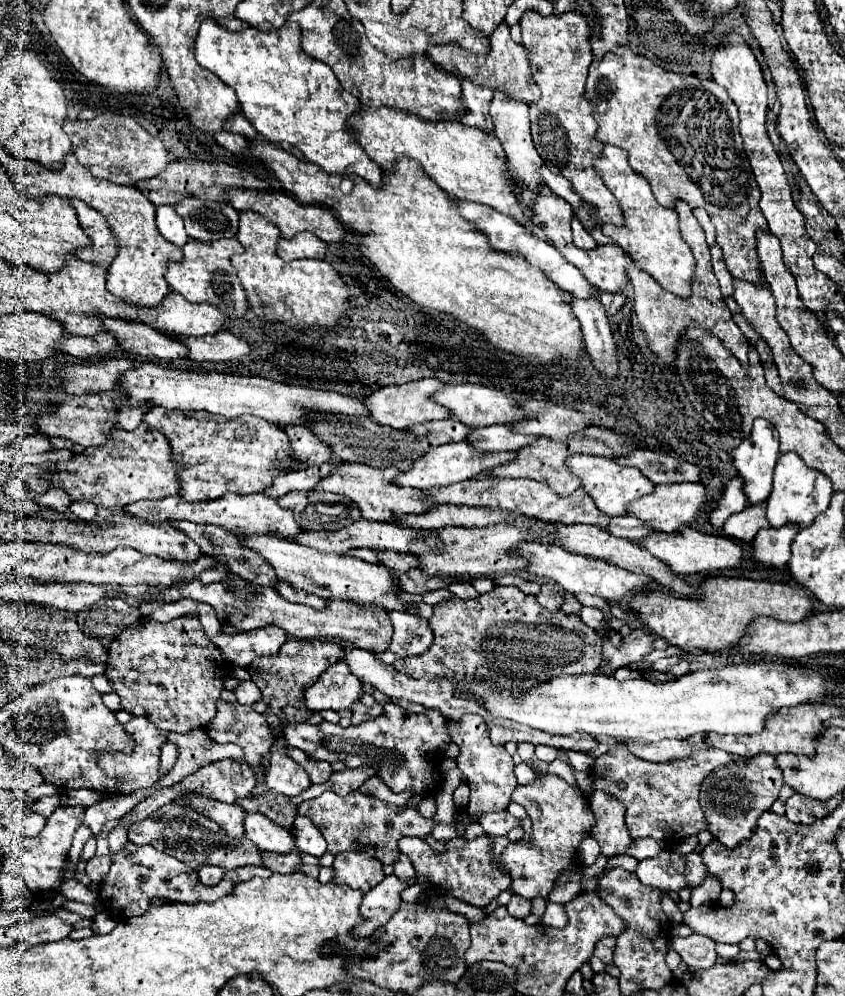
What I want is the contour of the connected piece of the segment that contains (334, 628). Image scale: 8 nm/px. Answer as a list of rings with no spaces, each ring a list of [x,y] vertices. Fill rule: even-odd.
[[[193,579],[189,583],[179,583],[175,585],[181,597],[191,597],[195,601],[209,603],[215,611],[221,623],[237,627],[237,631],[251,631],[259,629],[265,625],[277,625],[283,627],[291,637],[297,639],[343,639],[359,649],[383,653],[389,647],[391,635],[393,635],[393,625],[389,621],[389,615],[385,609],[373,607],[373,605],[357,605],[353,601],[341,601],[341,599],[329,599],[329,605],[325,611],[315,611],[305,605],[289,603],[285,601],[275,589],[269,587],[259,587],[257,589],[257,599],[243,603],[237,601],[225,587],[225,583],[211,583],[203,585],[199,579]]]

